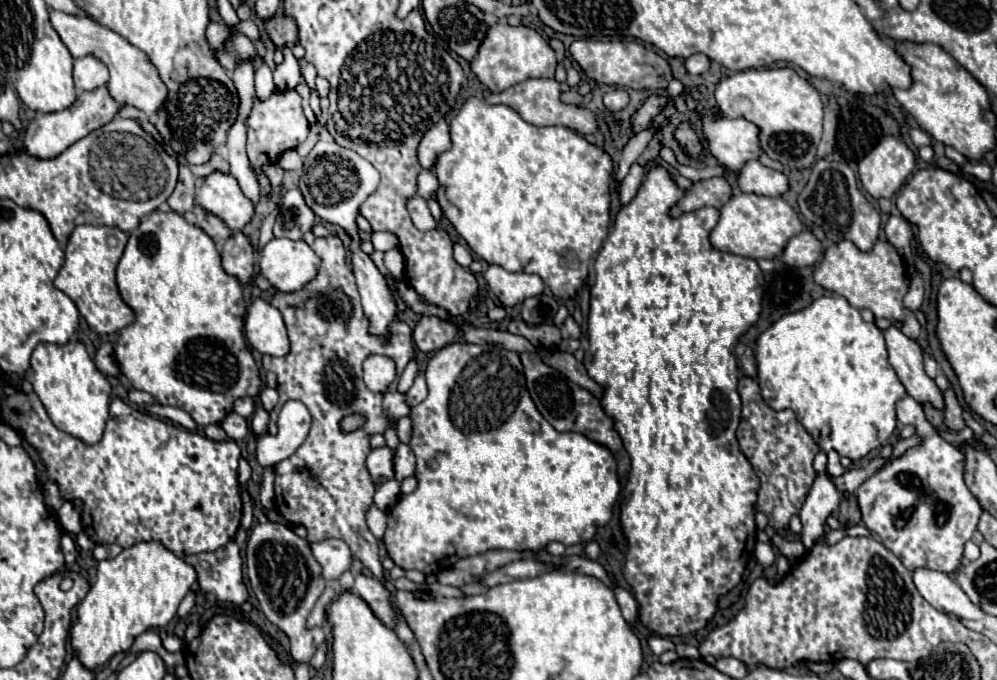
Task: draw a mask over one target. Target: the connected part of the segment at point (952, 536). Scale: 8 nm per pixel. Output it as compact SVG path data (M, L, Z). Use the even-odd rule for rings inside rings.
M903 397L901 401L897 401L897 421L901 425L913 425L915 433L921 437L921 445L907 449L899 459L891 461L885 469L877 471L857 489L863 523L881 539L881 543L893 555L897 555L903 561L903 565L909 571L917 567L929 567L935 571L943 571L947 575L955 573L957 567L961 565L963 545L971 539L981 517L981 505L969 493L969 487L965 485L963 479L965 453L959 447L947 443L939 435L939 431L927 421L923 407L913 397Z

